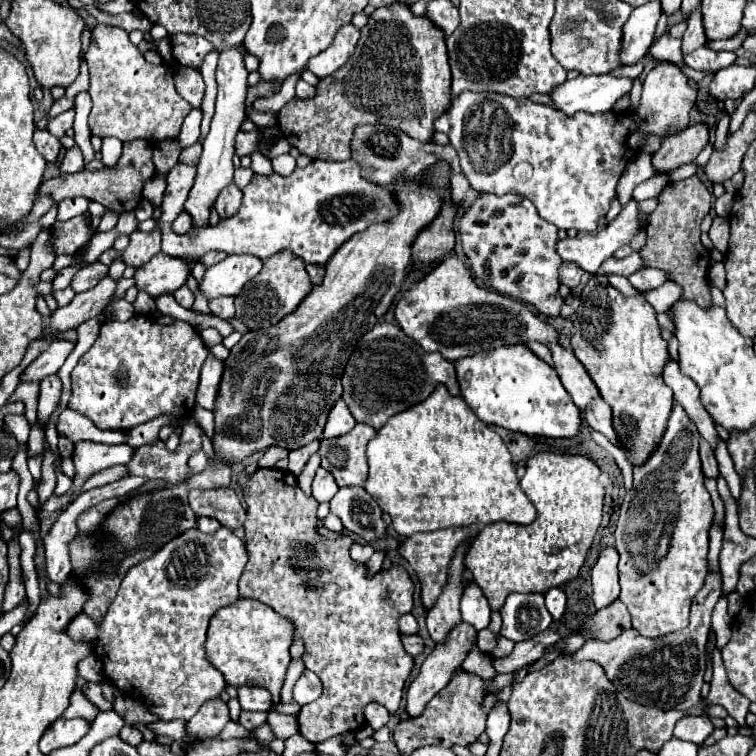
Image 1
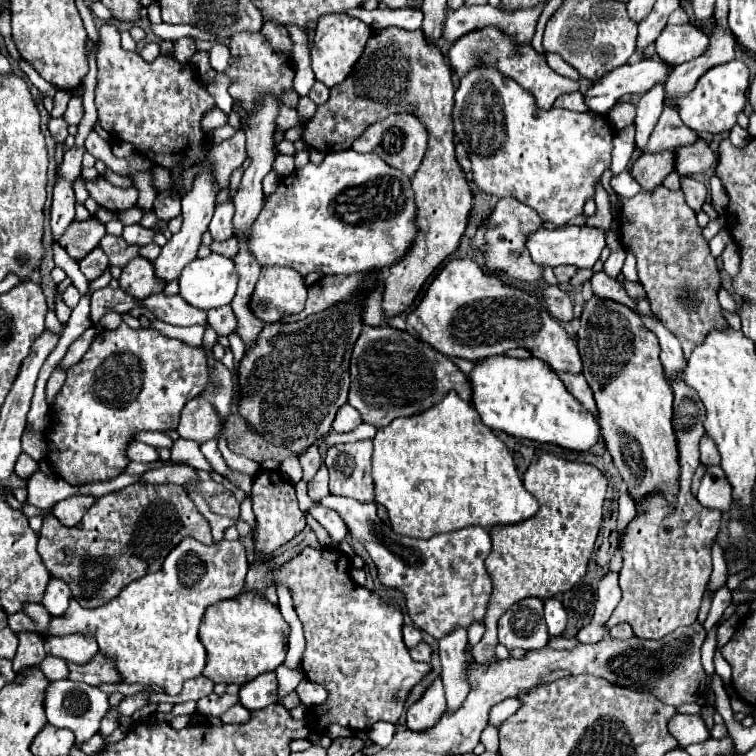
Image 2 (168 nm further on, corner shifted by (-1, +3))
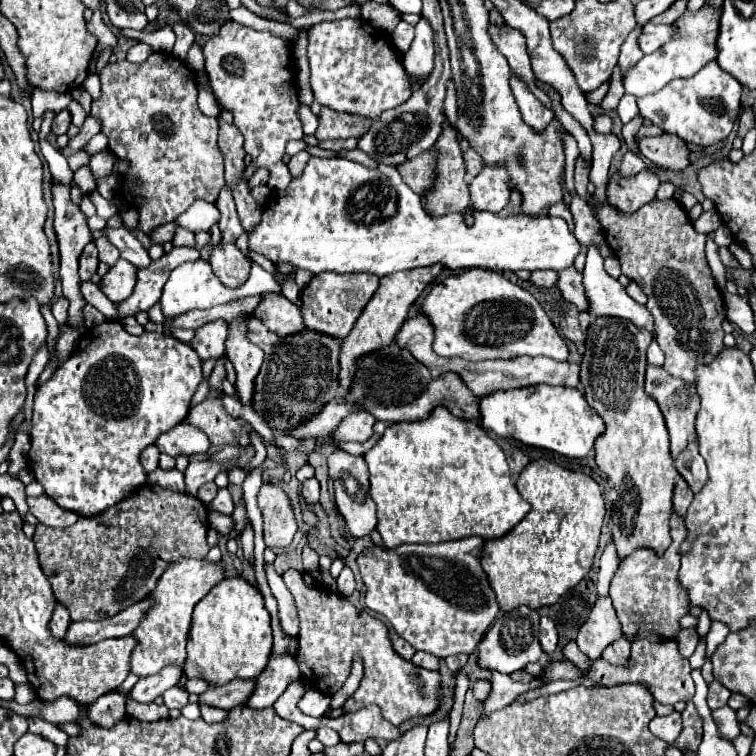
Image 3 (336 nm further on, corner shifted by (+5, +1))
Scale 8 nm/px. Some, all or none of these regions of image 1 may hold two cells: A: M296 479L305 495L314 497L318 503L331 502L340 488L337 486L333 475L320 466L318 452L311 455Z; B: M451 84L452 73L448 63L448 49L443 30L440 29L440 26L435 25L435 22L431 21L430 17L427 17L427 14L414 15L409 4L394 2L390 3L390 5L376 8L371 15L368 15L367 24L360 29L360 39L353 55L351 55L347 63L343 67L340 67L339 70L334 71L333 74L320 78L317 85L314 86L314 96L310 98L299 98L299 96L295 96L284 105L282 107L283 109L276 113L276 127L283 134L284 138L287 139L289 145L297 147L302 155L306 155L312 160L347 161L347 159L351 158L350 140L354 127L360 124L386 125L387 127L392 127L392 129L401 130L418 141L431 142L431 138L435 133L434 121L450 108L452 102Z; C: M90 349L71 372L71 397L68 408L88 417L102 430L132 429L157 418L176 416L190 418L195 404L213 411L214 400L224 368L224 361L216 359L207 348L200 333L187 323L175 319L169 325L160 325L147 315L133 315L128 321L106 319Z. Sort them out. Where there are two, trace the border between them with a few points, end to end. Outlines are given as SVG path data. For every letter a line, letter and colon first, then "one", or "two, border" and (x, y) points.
A: two, border (319, 465), (311, 482), (312, 495)
B: one
C: two, border (210, 353), (204, 360), (199, 372), (199, 381), (195, 394), (196, 403)

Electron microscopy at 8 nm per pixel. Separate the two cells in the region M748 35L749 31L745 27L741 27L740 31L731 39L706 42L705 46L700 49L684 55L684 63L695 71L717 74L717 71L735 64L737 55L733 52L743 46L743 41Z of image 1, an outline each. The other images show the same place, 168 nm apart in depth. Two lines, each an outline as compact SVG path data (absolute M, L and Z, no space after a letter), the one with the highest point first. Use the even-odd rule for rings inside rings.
M741 27L731 39L718 39L717 41L709 41L705 43L705 46L713 49L713 51L735 51L743 46L743 41L748 37L749 31L745 27Z
M706 46L684 55L684 63L695 71L717 74L717 71L731 67L737 61L734 51L713 51Z

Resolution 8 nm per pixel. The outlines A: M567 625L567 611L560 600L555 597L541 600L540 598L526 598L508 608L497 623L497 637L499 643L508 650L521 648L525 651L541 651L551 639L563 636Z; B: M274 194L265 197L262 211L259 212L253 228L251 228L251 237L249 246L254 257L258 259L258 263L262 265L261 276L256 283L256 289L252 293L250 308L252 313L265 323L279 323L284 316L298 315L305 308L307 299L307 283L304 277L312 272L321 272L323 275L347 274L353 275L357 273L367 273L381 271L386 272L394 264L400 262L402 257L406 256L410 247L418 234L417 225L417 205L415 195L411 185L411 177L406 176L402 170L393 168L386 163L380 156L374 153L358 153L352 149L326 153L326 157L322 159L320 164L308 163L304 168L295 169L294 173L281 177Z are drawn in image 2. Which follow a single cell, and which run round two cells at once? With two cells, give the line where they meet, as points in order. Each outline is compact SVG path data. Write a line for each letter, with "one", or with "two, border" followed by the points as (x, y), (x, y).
A: two, border (543, 600), (543, 619), (547, 634), (551, 638)
B: two, border (262, 266), (269, 264), (286, 266), (293, 268), (303, 277)

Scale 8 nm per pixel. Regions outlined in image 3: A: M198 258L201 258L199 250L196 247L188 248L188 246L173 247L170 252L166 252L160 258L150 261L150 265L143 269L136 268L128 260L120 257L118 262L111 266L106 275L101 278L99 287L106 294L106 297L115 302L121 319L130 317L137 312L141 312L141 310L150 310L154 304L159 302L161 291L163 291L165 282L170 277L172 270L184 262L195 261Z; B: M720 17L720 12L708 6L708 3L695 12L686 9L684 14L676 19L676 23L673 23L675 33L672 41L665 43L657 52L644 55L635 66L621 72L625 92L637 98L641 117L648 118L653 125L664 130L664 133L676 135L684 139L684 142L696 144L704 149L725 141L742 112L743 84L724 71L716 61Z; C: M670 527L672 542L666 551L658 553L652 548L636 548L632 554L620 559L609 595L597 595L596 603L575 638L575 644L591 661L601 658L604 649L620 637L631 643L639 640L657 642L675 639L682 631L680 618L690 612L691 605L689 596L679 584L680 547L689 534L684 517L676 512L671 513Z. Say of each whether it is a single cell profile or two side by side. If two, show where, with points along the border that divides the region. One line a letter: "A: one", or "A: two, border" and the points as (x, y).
A: two, border (138, 268), (136, 283), (132, 293), (116, 304)
B: two, border (715, 59), (709, 61), (689, 77), (672, 79), (658, 91), (637, 99)
C: two, border (609, 594), (615, 615), (623, 636)

